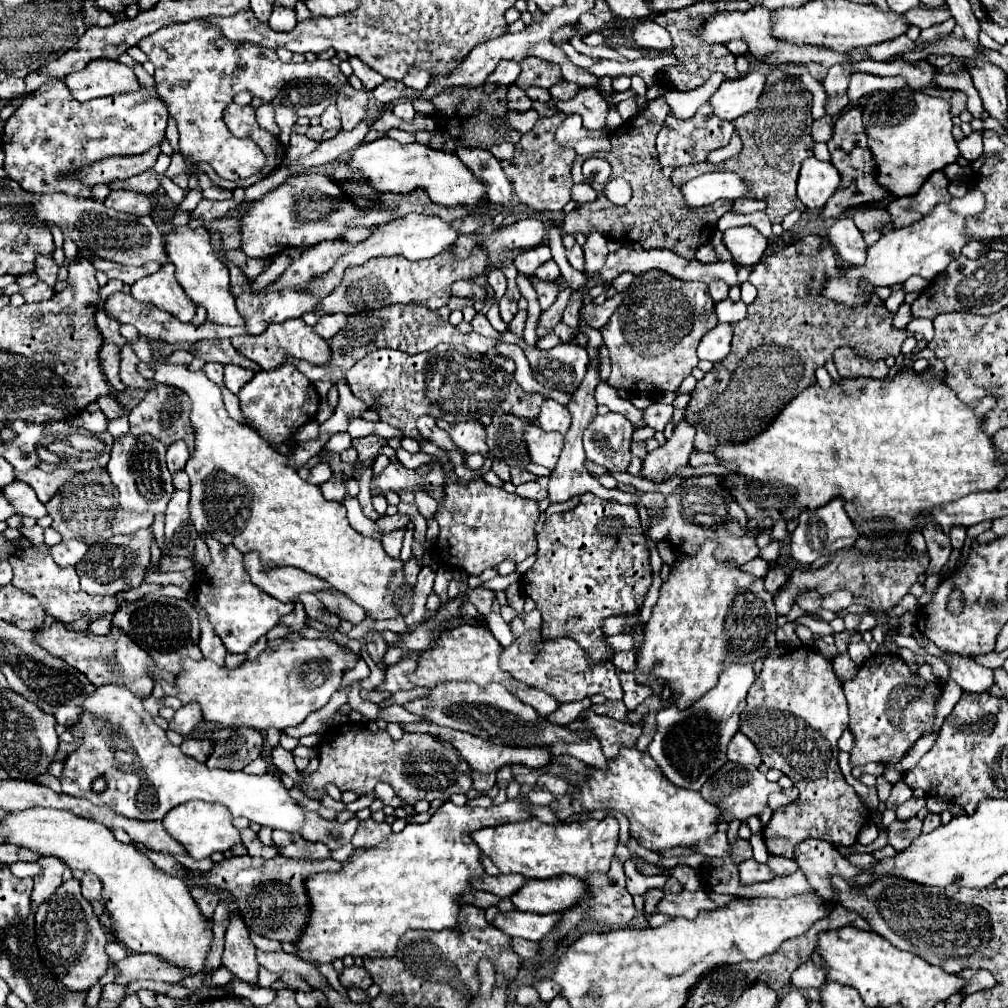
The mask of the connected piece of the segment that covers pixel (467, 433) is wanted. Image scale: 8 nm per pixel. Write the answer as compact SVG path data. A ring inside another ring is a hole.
M439 419L437 425L447 431L453 439L453 443L463 449L465 453L481 453L485 455L487 449L487 433L485 427L479 421L465 421L465 423L457 423L457 425L449 425L447 421Z

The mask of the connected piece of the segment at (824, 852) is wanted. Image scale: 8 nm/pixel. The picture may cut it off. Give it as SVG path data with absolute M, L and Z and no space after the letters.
M805 839L795 847L795 861L799 869L805 873L809 885L821 895L831 897L835 895L833 889L829 889L831 875L839 875L847 881L855 881L859 875L859 867L851 865L837 849L835 845L823 841L823 839Z

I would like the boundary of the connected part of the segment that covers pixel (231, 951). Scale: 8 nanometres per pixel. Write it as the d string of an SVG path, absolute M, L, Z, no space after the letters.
M231 915L225 935L225 951L223 951L223 965L241 981L249 985L257 985L259 963L255 959L255 945L249 939L245 923Z

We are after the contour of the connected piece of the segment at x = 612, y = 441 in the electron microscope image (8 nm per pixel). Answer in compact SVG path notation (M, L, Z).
M619 413L597 415L583 435L583 447L589 461L613 471L627 471L631 463L631 435L629 419Z

